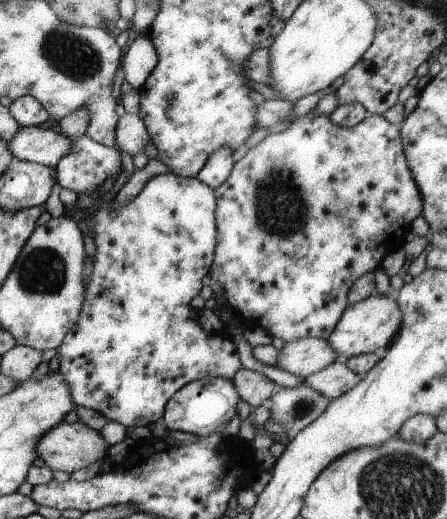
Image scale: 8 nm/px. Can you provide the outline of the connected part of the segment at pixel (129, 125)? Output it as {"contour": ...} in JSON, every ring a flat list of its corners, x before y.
{"contour":[[128,112,117,119,114,139,115,147,127,159,143,153,144,145,151,141,142,119]]}

